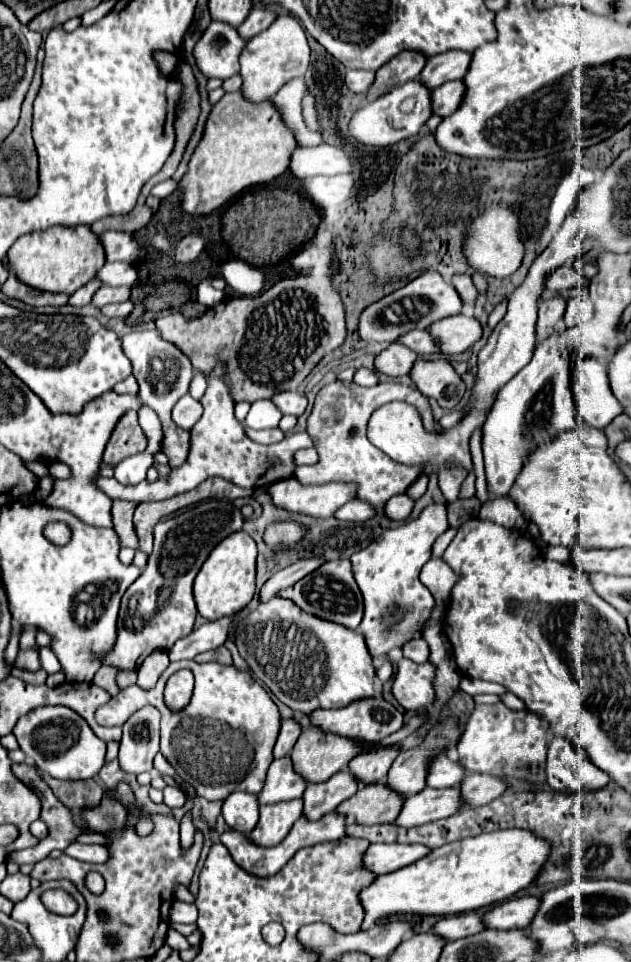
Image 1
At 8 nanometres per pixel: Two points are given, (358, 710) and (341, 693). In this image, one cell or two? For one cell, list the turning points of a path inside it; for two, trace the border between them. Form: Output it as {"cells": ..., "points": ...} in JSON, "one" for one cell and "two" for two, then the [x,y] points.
{"cells":"two","points":[[308,715],[318,708],[343,708],[354,700],[375,697],[377,694]]}

